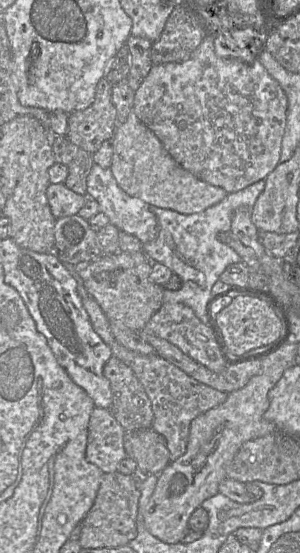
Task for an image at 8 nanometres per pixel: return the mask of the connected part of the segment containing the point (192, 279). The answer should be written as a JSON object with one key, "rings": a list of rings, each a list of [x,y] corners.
{"rings":[[[94,163],[87,177],[86,196],[97,201],[100,212],[108,216],[110,224],[141,241],[143,251],[151,262],[167,266],[182,279],[180,289],[164,289],[163,302],[183,303],[209,325],[207,305],[213,296],[213,285],[227,266],[242,261],[230,246],[218,239],[218,233],[230,231],[234,212],[240,207],[252,209],[264,188],[265,180],[260,180],[240,191],[228,193],[222,201],[202,212],[182,214],[128,195],[118,186],[110,168],[103,169]]]}

